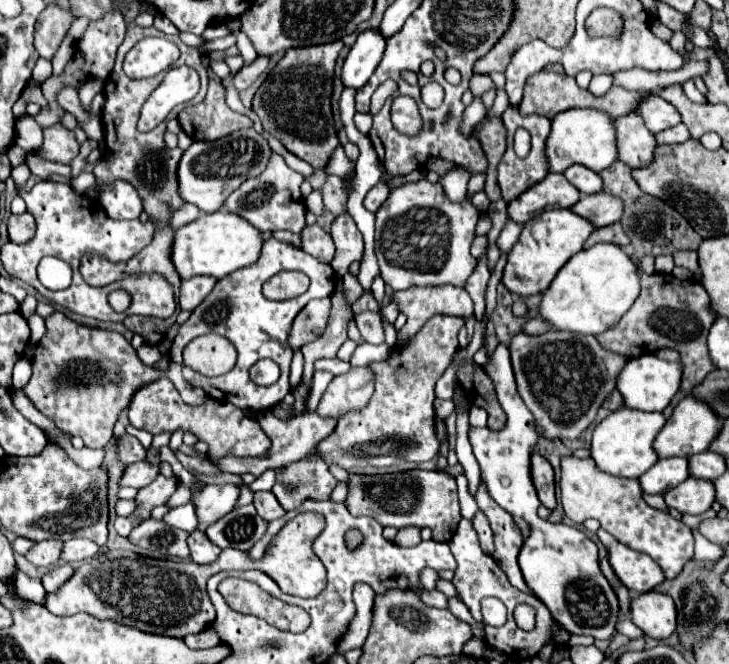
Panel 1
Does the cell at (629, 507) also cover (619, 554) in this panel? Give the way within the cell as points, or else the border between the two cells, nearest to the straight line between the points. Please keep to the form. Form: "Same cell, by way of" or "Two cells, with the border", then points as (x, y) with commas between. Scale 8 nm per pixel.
Two cells, with the border (601, 529), (609, 532), (618, 542), (638, 550), (638, 552), (648, 554), (662, 568), (667, 579)

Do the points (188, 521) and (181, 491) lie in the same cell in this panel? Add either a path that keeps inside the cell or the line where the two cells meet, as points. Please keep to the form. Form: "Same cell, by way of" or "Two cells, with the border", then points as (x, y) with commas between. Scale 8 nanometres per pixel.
Two cells, with the border (173, 509), (183, 506), (184, 504), (187, 504), (191, 501)

